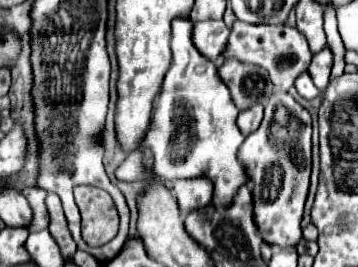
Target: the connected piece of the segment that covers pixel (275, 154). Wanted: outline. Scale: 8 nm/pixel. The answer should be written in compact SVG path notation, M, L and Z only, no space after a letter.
M289 93L271 95L263 123L253 131L239 149L239 161L251 177L255 223L265 243L283 249L301 241L301 217L311 175L311 115Z

